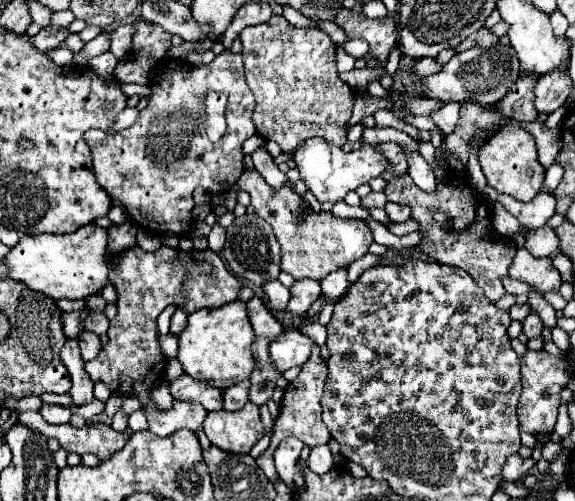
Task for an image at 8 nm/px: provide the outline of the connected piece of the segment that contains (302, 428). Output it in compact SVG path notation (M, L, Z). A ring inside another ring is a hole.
M313 345L313 351L311 351L311 357L305 361L301 373L297 375L295 381L291 381L285 389L285 395L283 395L283 401L281 401L281 413L279 417L275 419L275 427L273 427L273 435L271 435L271 443L267 447L267 451L257 459L257 467L263 469L263 473L267 475L267 479L271 481L271 485L275 485L279 479L277 479L277 471L275 471L275 465L273 465L273 451L277 449L277 445L293 435L297 437L299 441L303 441L305 445L309 447L315 447L315 445L323 445L331 439L327 427L323 425L321 421L321 395L323 395L323 387L325 387L325 379L327 379L327 365L321 363L321 355L319 355L319 345Z

